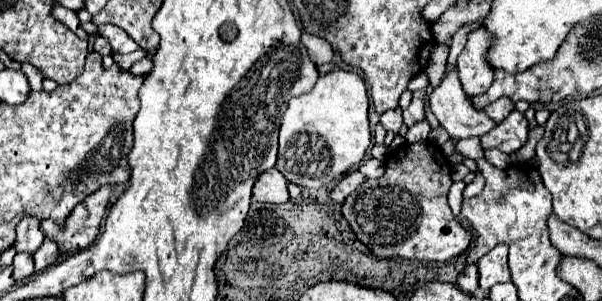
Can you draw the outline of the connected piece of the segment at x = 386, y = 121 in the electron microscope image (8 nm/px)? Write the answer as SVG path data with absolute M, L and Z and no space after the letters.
M396 107L396 109L390 109L390 111L382 113L382 115L380 115L380 123L384 125L386 131L398 133L400 127L402 127L402 109Z

